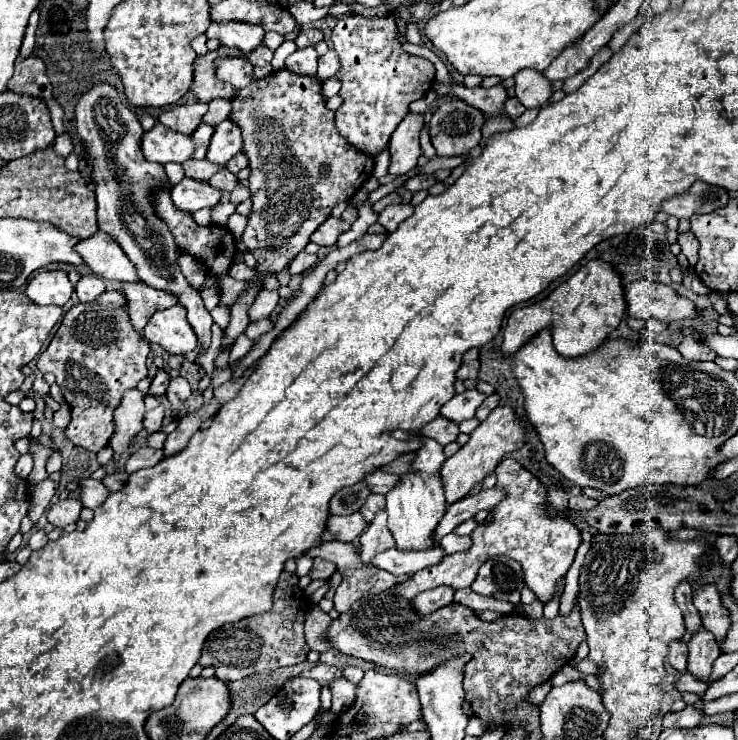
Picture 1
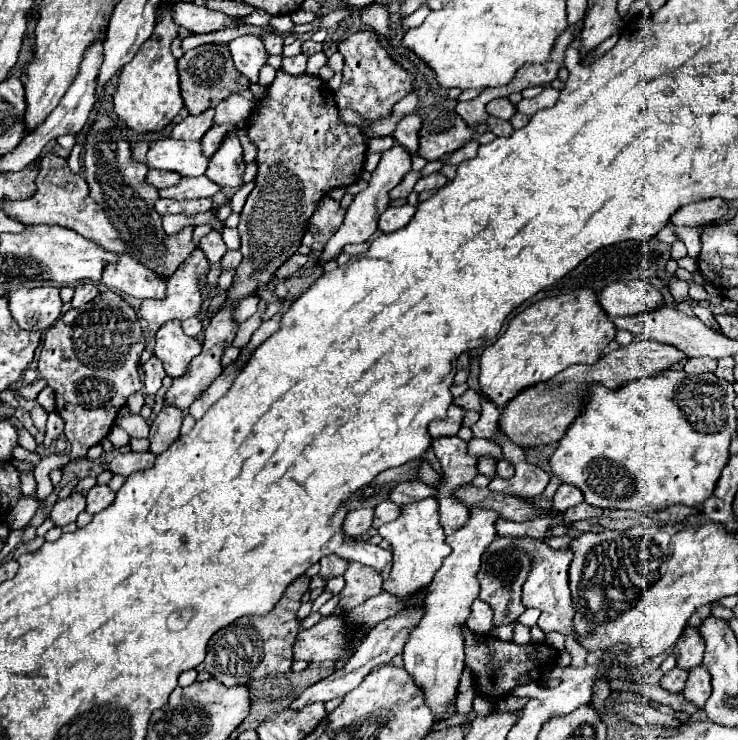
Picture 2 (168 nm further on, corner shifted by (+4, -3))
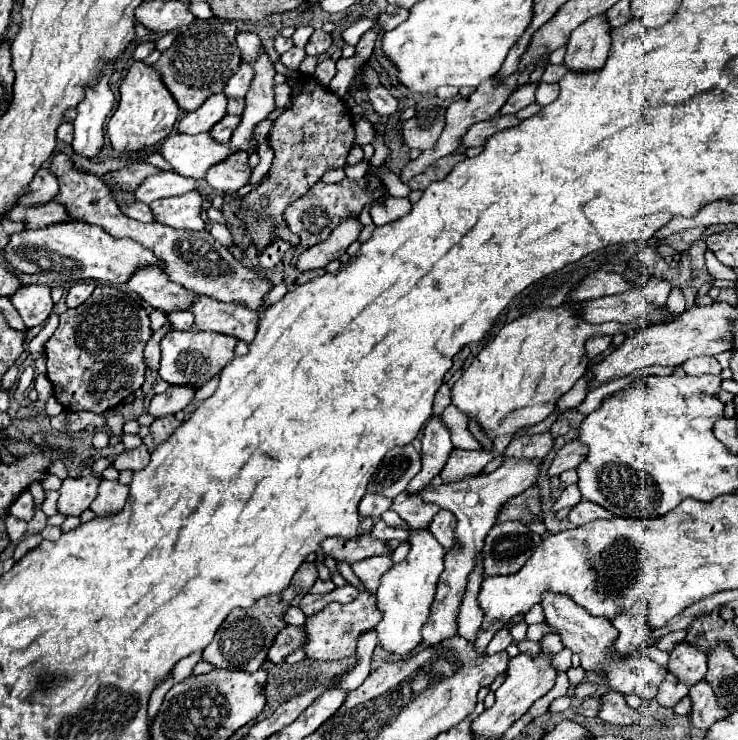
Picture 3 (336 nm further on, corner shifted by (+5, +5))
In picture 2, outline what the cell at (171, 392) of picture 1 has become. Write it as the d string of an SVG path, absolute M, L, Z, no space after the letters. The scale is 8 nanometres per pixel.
M162 406L162 410L158 412L156 420L150 426L150 452L154 454L162 454L164 450L168 450L174 440L180 436L180 426L182 426L184 414L180 408L172 408L172 406Z

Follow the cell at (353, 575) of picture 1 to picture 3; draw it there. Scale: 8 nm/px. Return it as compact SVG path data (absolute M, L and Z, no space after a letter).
M373 556L373 558L351 564L351 568L357 574L357 578L363 582L363 586L375 594L379 588L379 580L381 580L383 572L387 572L391 568L391 564L393 562L389 556Z

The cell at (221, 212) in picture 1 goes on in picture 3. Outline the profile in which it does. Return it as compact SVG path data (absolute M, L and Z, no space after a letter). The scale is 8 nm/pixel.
M143 202L127 204L127 208L121 208L121 212L133 220L139 220L139 222L151 222L153 220L153 212L149 212L149 206Z

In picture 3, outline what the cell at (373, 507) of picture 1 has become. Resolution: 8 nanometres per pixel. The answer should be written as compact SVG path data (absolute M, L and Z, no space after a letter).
M399 494L393 500L391 510L395 510L411 528L429 528L433 516L441 510L437 504L419 500L419 496L407 496L407 494Z

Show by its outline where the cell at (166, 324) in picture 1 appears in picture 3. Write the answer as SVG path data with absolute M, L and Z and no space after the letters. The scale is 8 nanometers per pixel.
M169 332L161 340L161 368L159 376L167 384L177 384L177 386L191 386L199 390L205 382L209 382L213 376L217 376L231 360L233 360L233 348L237 346L237 338L233 336L223 336L217 332Z

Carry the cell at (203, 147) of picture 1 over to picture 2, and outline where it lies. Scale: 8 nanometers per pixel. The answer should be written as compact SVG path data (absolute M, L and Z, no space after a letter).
M214 124L214 126L204 134L204 140L200 140L200 144L202 144L202 148L204 148L204 156L210 158L210 156L218 150L222 138L224 138L232 128L234 128L234 126L228 126L228 124L224 124L224 126Z

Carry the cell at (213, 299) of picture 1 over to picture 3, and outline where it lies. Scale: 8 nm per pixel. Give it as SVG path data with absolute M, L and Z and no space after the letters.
M191 190L183 196L163 198L149 204L155 222L161 222L171 228L185 228L185 230L203 230L205 222L201 220L201 196L197 190Z

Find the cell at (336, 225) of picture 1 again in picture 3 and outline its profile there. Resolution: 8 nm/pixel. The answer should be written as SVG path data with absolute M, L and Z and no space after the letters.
M367 178L361 180L341 180L337 184L325 184L325 182L317 182L309 192L305 192L299 200L295 200L295 204L291 204L285 212L285 224L291 232L295 232L301 238L301 246L303 248L311 248L323 240L329 238L329 234L345 220L345 218L357 218L361 214L361 210L367 204L373 204L375 200L379 200L381 196L385 196L387 190L385 186L379 186L379 190L369 192L367 190Z

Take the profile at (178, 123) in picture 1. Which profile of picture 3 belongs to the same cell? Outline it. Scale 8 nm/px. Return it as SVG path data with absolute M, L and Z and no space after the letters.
M223 94L209 96L209 100L203 102L203 106L199 106L193 112L187 112L179 120L179 132L183 134L209 132L225 116L225 106L227 106L227 98Z

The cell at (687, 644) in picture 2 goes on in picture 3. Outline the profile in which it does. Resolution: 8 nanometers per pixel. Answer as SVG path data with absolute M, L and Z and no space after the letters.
M681 642L669 654L667 670L685 686L693 686L701 682L707 672L707 656L699 652L695 646Z

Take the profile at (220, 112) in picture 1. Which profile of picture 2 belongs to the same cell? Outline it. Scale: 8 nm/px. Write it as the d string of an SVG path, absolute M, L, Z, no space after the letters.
M250 90L228 96L214 108L214 124L238 124L250 114L254 104L256 104L256 98Z

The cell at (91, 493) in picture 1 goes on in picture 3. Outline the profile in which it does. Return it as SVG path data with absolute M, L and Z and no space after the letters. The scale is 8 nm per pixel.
M103 480L99 484L99 494L91 504L91 510L95 516L113 516L115 512L121 512L129 496L129 488L119 484L119 482L109 482Z

